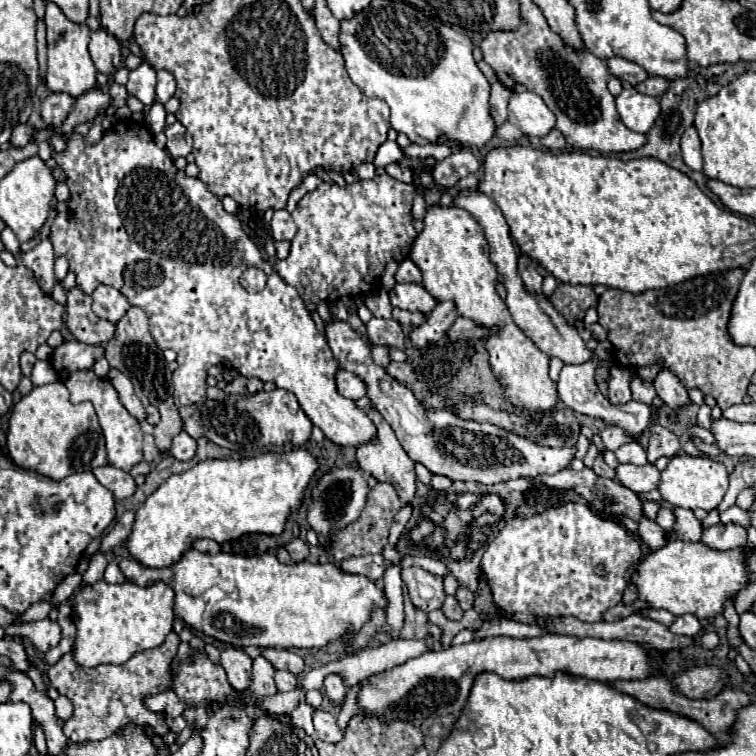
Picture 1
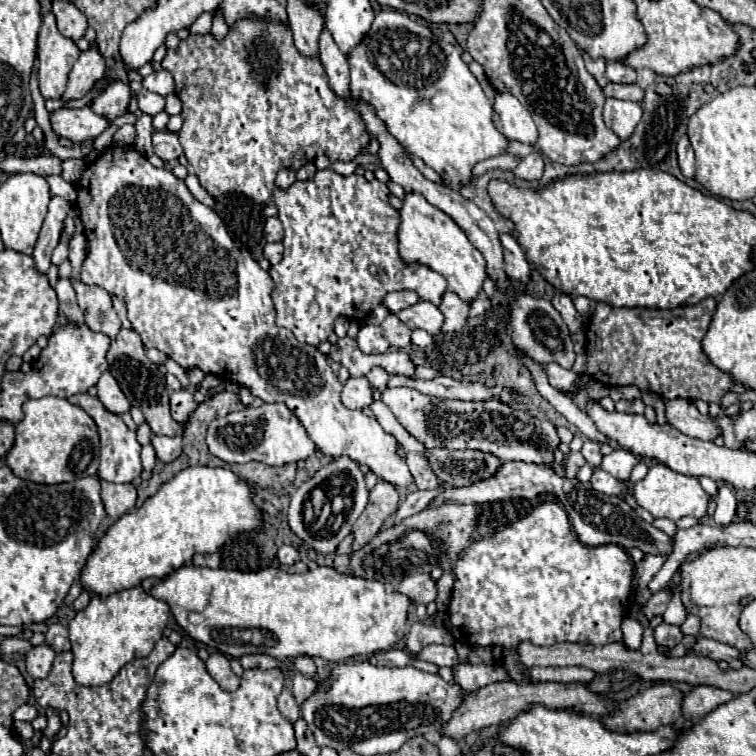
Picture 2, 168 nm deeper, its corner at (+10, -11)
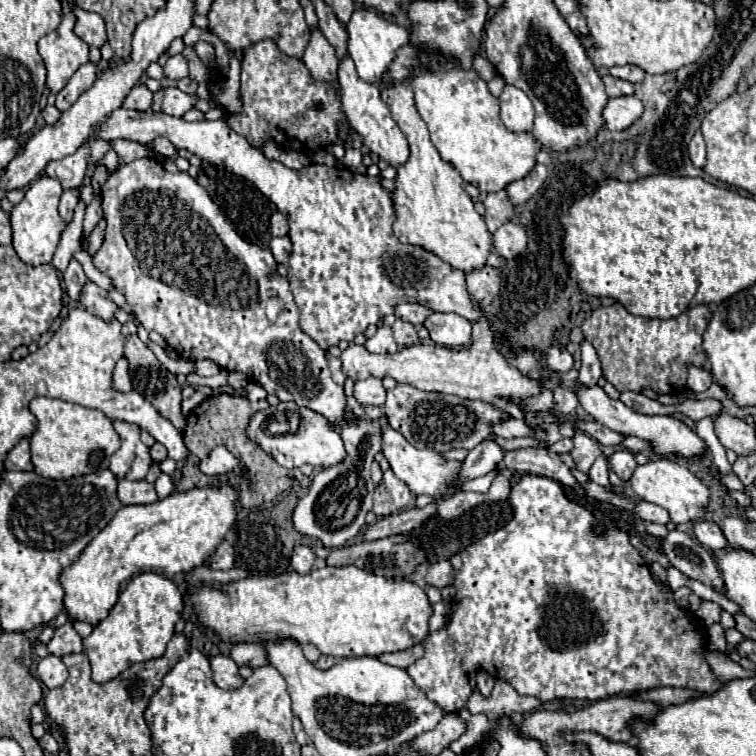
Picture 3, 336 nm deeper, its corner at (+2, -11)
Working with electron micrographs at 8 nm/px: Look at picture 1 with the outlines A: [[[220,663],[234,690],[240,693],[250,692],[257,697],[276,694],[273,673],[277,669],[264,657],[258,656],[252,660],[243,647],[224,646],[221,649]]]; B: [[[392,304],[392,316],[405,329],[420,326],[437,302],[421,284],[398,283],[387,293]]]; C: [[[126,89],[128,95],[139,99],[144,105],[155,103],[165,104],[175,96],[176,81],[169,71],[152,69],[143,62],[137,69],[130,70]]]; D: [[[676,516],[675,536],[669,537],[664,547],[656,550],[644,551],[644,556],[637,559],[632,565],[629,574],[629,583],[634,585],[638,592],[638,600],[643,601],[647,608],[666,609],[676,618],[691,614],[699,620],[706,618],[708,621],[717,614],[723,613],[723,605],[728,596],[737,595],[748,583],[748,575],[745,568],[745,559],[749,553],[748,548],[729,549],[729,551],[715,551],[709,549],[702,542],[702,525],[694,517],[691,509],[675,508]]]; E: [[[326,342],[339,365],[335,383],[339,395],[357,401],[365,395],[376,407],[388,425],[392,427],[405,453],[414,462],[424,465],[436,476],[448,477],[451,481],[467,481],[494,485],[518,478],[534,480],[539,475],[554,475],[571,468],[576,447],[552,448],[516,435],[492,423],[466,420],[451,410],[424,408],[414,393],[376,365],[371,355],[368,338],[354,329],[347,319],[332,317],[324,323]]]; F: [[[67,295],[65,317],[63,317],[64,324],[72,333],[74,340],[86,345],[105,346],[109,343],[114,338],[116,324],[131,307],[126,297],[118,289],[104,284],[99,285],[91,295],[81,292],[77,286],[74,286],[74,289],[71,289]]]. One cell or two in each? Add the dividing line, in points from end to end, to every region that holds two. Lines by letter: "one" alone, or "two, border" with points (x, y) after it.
A: two, border (253, 660), (251, 682), (245, 691)
B: two, border (393, 308), (398, 307), (412, 311), (420, 310), (425, 315)
C: two, border (157, 72), (154, 88), (155, 101)
D: two, border (674, 537), (687, 542), (701, 542)
E: two, border (339, 368), (353, 372), (365, 385), (366, 394)
F: two, border (91, 295), (91, 310), (97, 316), (115, 324)

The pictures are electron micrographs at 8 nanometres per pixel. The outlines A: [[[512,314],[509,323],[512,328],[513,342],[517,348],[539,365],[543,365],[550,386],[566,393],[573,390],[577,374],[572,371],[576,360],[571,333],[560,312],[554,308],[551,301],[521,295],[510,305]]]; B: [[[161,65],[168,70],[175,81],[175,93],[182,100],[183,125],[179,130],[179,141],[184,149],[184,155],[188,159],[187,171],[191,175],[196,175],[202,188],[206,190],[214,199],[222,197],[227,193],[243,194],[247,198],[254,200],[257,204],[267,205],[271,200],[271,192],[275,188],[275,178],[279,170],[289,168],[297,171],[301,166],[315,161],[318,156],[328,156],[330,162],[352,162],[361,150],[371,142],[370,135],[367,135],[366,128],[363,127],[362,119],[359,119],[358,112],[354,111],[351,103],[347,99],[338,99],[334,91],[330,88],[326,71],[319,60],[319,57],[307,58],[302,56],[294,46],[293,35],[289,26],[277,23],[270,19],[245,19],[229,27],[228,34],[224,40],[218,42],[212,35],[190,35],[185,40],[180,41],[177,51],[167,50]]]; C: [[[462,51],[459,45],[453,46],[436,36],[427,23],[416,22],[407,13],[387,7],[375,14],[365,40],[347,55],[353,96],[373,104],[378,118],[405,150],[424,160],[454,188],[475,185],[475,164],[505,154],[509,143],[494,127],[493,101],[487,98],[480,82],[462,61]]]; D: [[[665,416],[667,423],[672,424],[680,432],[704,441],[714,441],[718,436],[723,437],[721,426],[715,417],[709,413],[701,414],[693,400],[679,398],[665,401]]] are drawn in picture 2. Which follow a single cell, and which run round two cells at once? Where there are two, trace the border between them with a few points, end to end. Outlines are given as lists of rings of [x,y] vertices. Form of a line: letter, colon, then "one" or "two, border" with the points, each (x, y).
A: two, border (543, 365), (549, 361), (556, 361), (570, 369)
B: one
C: one
D: one

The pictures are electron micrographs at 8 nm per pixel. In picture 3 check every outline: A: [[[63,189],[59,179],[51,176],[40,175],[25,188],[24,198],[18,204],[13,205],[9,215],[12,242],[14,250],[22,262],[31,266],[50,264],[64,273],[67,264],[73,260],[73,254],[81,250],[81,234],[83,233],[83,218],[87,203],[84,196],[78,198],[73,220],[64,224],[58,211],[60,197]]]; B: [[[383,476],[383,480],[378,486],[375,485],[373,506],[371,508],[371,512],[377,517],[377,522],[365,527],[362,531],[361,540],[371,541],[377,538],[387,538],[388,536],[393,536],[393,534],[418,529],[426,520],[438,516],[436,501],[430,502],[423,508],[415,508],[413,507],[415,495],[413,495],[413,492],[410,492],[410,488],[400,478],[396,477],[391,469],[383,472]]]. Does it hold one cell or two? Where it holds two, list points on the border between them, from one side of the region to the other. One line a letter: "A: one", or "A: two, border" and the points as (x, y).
A: two, border (67, 224), (62, 230), (60, 239), (52, 254), (52, 262)
B: two, border (412, 506), (407, 506), (397, 512), (377, 519)

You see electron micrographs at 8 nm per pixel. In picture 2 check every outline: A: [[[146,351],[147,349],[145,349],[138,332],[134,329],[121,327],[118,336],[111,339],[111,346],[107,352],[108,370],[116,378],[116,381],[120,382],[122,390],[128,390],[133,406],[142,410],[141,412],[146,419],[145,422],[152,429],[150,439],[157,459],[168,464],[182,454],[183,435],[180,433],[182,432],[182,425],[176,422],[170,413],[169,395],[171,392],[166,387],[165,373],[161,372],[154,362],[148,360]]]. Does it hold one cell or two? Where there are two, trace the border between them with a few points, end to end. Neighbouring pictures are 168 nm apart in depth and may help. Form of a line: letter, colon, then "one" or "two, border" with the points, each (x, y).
A: two, border (152, 433), (156, 432), (171, 436), (179, 433)

